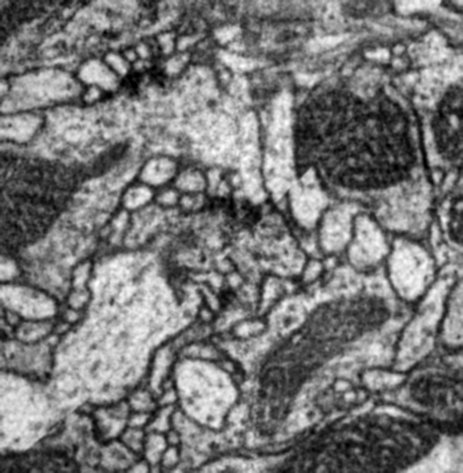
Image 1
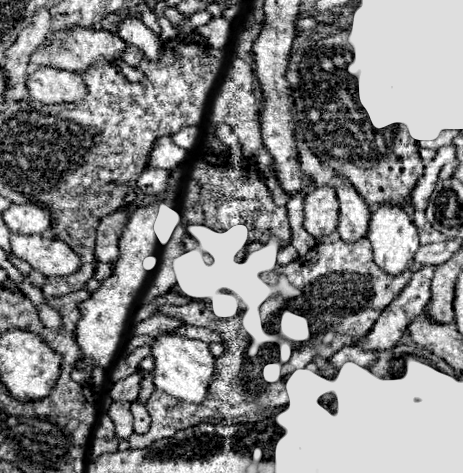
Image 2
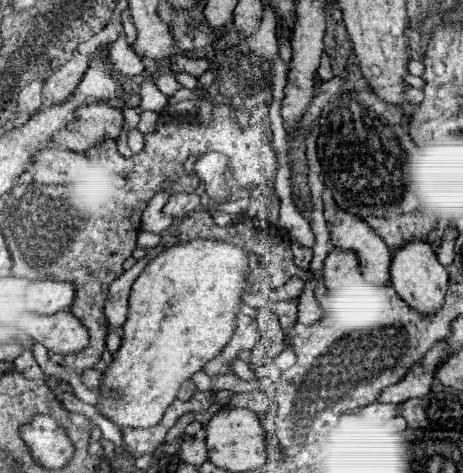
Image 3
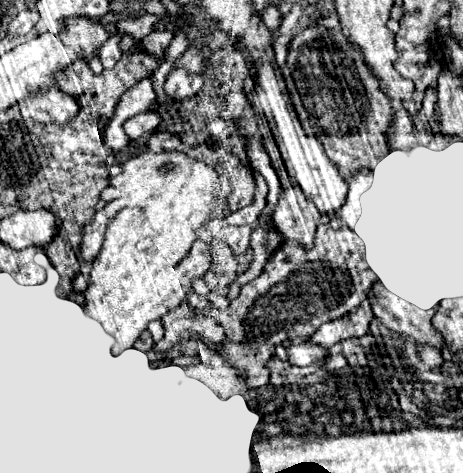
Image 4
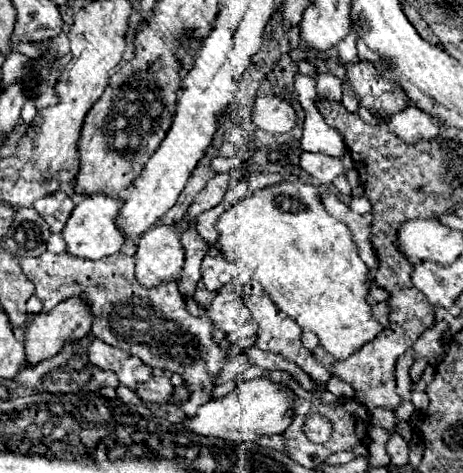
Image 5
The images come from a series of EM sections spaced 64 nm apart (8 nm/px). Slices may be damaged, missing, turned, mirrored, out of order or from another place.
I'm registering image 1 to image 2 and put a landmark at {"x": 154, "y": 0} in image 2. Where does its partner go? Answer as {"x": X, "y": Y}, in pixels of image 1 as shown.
{"x": 121, "y": 40}

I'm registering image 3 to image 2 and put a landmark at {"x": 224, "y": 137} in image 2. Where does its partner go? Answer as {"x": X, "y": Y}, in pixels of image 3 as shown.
{"x": 252, "y": 204}

